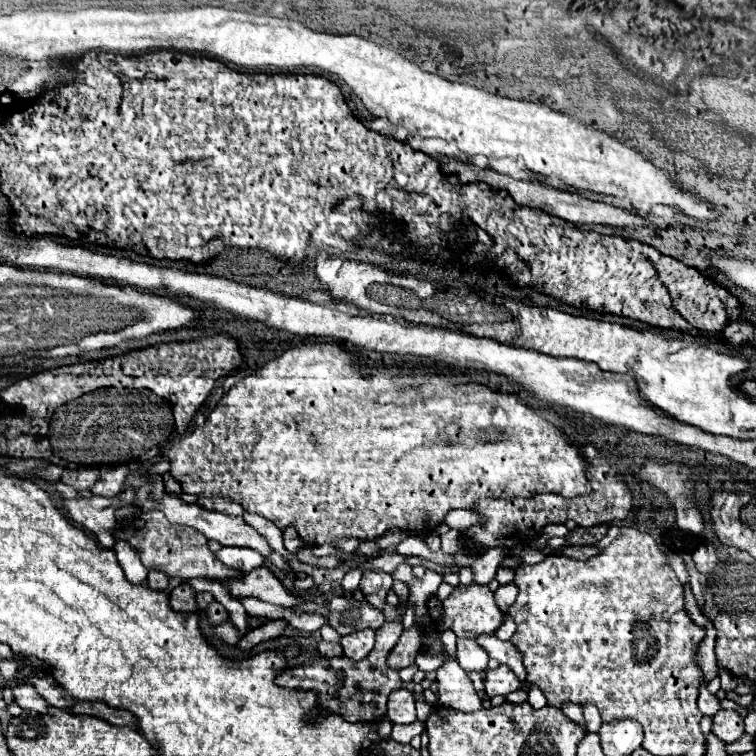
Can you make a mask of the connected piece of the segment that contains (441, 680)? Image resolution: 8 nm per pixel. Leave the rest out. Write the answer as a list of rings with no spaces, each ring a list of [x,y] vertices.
[[[456,660],[444,662],[436,670],[438,684],[438,704],[454,708],[460,712],[476,712],[482,708],[480,698],[476,696],[468,674],[460,668]]]

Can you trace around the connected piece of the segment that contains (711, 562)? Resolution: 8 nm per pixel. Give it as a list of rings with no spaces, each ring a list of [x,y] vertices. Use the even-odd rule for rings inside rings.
[[[702,544],[698,546],[698,550],[692,554],[694,566],[698,568],[698,572],[708,574],[712,572],[712,568],[718,564],[718,556],[716,556],[716,548],[712,544]]]

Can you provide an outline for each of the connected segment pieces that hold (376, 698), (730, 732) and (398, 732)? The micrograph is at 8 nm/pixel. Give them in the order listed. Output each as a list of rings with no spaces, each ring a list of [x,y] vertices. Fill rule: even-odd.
[[[402,618],[386,620],[382,628],[376,630],[376,646],[364,660],[348,660],[346,656],[338,658],[320,658],[308,664],[300,664],[294,668],[288,668],[286,672],[280,672],[276,676],[276,684],[288,690],[310,690],[318,696],[320,712],[324,714],[338,714],[348,722],[374,722],[384,718],[386,714],[386,702],[390,692],[398,690],[402,686],[402,680],[398,672],[392,672],[384,660],[388,658],[388,652],[394,648],[396,640],[402,632]]]
[[[720,710],[712,720],[712,734],[726,744],[736,742],[744,734],[744,720],[736,710]]]
[[[418,720],[412,724],[394,724],[391,738],[400,744],[409,744],[412,738],[421,735],[424,729],[424,723],[420,723]]]

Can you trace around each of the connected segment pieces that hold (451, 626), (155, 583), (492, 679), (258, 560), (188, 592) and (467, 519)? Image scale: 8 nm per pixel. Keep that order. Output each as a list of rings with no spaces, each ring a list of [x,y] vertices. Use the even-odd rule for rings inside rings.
[[[482,584],[454,588],[454,592],[442,602],[442,608],[444,608],[444,616],[442,620],[434,622],[432,628],[436,628],[436,632],[452,630],[458,638],[478,638],[482,634],[494,634],[504,622],[504,612],[498,610],[494,602],[494,594],[488,590],[488,586]]]
[[[148,572],[148,588],[164,592],[166,586],[168,586],[168,576],[164,576],[162,572]]]
[[[500,664],[496,670],[486,670],[484,690],[490,698],[496,694],[508,696],[510,692],[516,692],[518,688],[522,688],[522,682],[516,678],[516,674],[510,668]]]
[[[222,548],[216,552],[216,558],[234,570],[254,570],[266,560],[260,552],[252,552],[250,548]]]
[[[182,582],[180,586],[176,586],[174,590],[170,590],[170,606],[176,612],[198,612],[198,604],[196,604],[196,592],[190,588],[188,582]]]
[[[450,510],[446,516],[444,516],[444,522],[454,528],[454,530],[464,530],[468,528],[470,524],[476,524],[478,522],[478,514],[474,514],[472,510]]]

